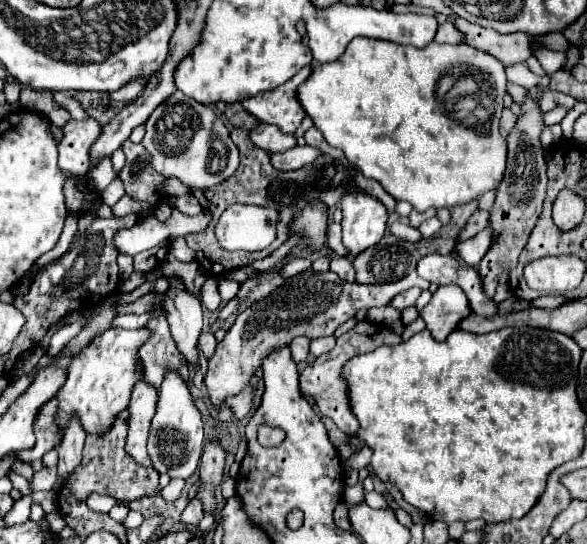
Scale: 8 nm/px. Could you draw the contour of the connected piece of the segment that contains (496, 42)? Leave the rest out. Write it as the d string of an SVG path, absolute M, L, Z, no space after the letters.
M455 18L453 20L455 28L463 34L463 42L479 48L487 54L493 54L495 58L499 58L505 66L523 62L531 56L531 42L533 38L529 38L523 32L517 34L501 34L493 28L483 28L479 24L469 24L467 20Z

